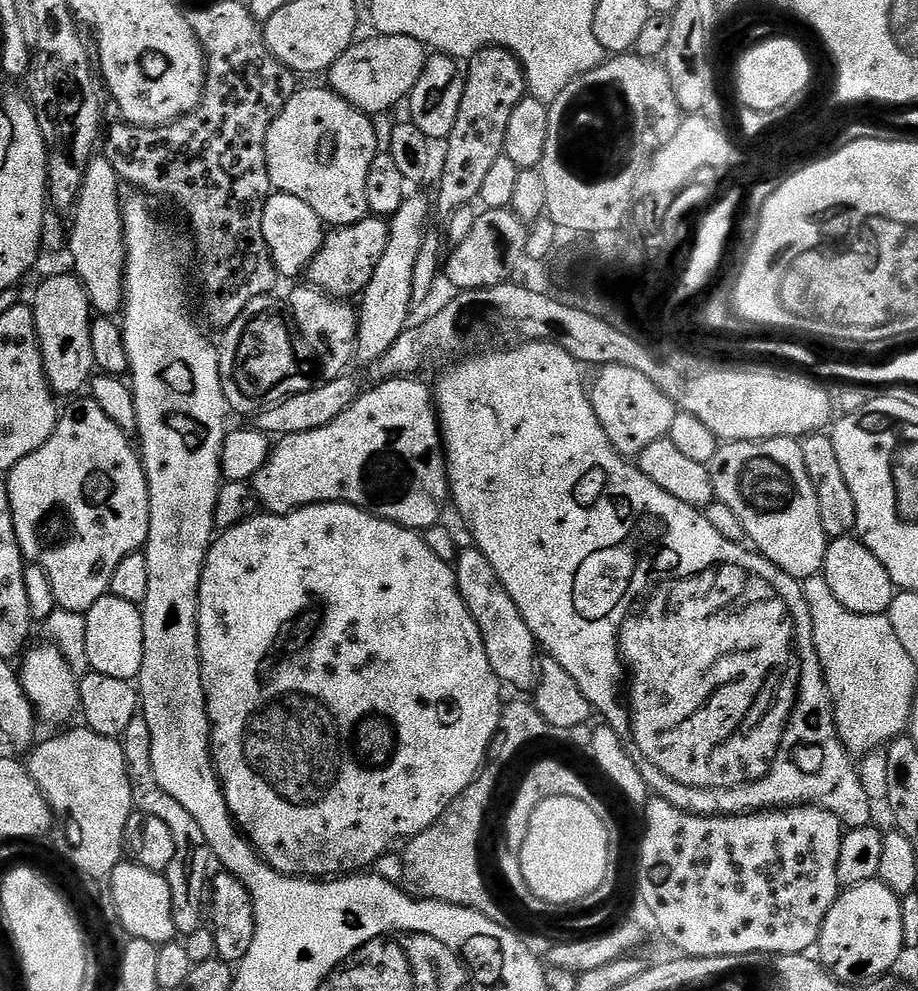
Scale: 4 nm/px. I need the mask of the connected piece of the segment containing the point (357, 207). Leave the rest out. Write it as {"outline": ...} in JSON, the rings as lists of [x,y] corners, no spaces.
{"outline":[[[312,88],[297,96],[287,97],[280,117],[273,122],[266,134],[266,166],[273,189],[285,196],[301,200],[325,225],[333,229],[351,228],[360,224],[369,215],[366,202],[366,178],[370,166],[378,155],[376,128],[365,113],[357,111],[335,92],[324,88]]]}

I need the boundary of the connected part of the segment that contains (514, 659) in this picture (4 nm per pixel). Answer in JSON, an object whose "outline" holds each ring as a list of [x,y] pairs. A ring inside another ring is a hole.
{"outline":[[[477,548],[464,549],[457,555],[454,568],[456,585],[467,609],[482,634],[483,645],[490,661],[491,669],[503,685],[518,690],[531,691],[538,680],[536,672],[536,652],[538,645],[533,632],[526,625],[525,618],[518,610],[510,594],[498,578],[497,571]],[[536,672],[536,673],[535,673]]]}

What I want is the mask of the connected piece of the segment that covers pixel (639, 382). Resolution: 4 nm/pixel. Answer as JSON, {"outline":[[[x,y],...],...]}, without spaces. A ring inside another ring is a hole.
{"outline":[[[621,364],[605,365],[600,372],[595,386],[590,390],[592,409],[620,456],[639,457],[649,446],[671,433],[678,409],[644,374]]]}

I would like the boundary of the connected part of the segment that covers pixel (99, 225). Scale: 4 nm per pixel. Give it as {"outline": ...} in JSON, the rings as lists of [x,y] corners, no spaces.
{"outline":[[[102,154],[93,155],[84,176],[84,185],[76,207],[66,245],[67,255],[72,255],[74,275],[84,282],[84,288],[93,309],[112,318],[124,307],[124,259],[128,249],[124,247],[124,210],[122,207],[122,181],[114,166]]]}

